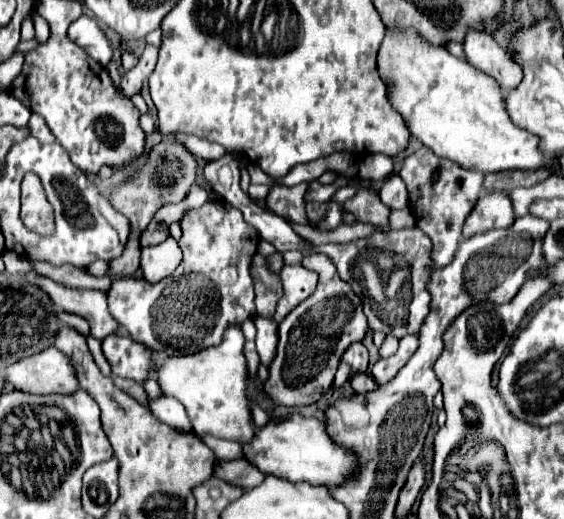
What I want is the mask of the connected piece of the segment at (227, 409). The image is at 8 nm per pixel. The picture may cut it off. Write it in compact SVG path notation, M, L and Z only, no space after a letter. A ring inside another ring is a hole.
M229 324L219 346L163 360L159 368L161 390L185 406L197 436L227 438L239 444L249 444L253 438L255 426L251 418L251 400L247 398L247 360L243 356L243 346L245 336L241 324Z

